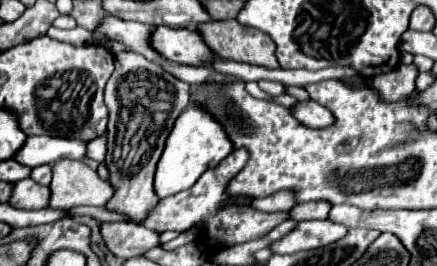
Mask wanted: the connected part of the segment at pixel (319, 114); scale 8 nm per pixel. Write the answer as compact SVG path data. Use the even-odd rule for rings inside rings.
M314 100L298 102L298 106L292 108L292 114L300 122L304 122L306 126L310 126L310 128L326 128L326 126L334 124L334 116L330 114L330 110L324 108L324 106L320 106Z

